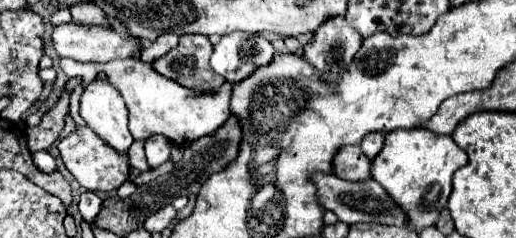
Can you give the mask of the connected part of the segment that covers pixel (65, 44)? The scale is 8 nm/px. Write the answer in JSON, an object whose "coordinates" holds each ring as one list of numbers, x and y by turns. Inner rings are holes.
{"coordinates":[[75,23,55,27,53,45,59,57,69,57,81,63,107,63,113,59,127,59,141,49,141,41,137,37,123,39,107,25]]}

